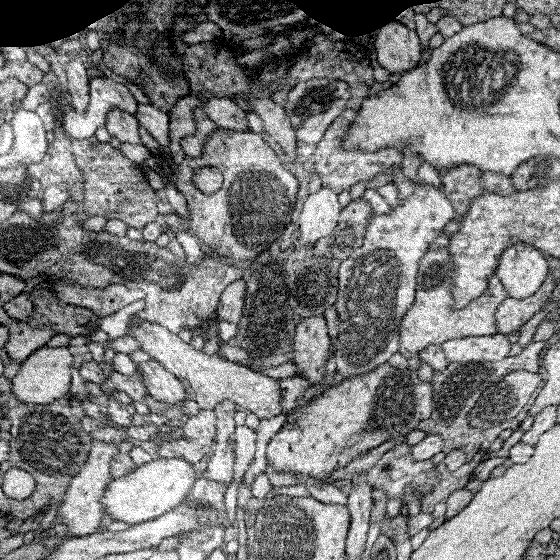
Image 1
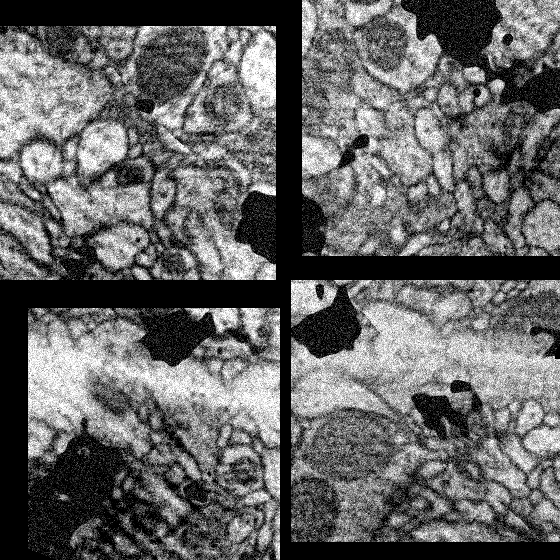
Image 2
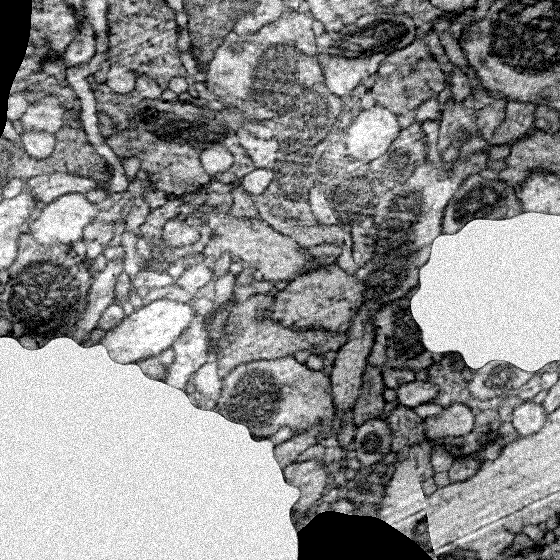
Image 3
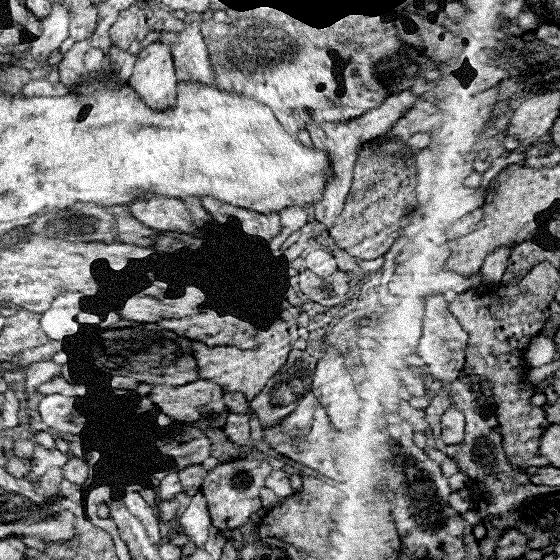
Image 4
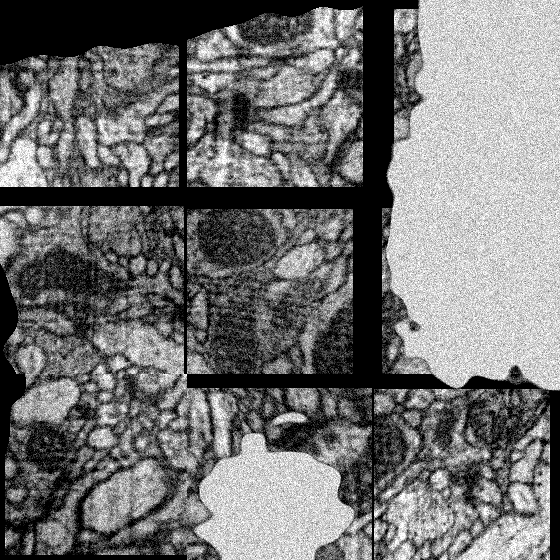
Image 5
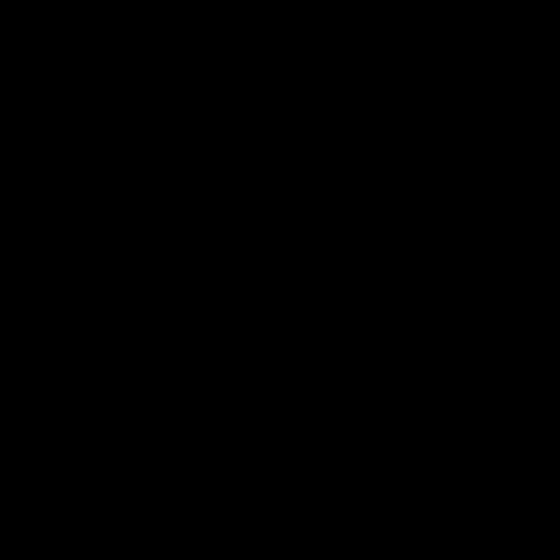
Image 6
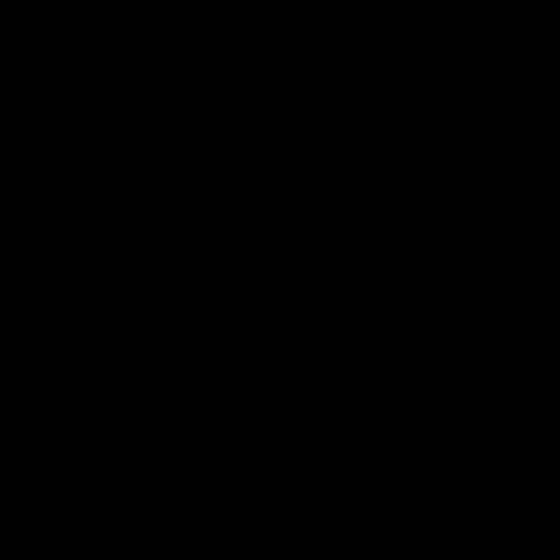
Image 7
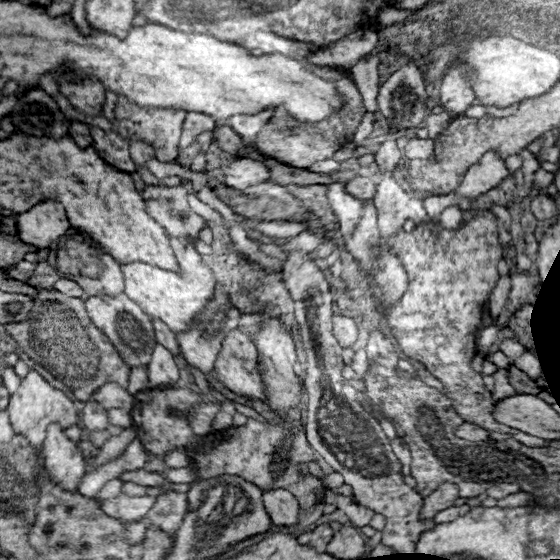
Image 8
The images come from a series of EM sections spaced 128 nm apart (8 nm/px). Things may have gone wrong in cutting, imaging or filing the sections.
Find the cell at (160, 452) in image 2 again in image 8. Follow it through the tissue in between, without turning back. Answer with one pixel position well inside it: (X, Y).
(128, 508)

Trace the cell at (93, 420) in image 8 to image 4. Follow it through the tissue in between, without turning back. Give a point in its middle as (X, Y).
(169, 488)

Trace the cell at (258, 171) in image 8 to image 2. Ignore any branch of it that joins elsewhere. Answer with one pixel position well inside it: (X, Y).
(266, 70)

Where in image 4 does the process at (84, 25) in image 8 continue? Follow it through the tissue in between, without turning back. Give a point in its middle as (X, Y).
(123, 64)

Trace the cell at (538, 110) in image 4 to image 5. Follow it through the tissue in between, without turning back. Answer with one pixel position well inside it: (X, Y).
(7, 182)

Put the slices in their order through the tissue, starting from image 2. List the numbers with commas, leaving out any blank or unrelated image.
2, 3, 1, 5, 4, 8

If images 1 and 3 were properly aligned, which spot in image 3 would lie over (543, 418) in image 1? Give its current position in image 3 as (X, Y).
(554, 394)

